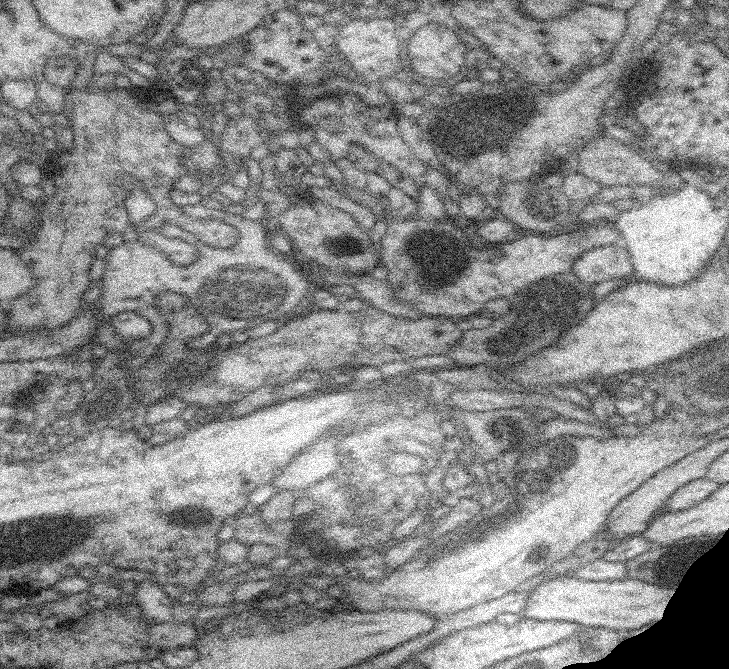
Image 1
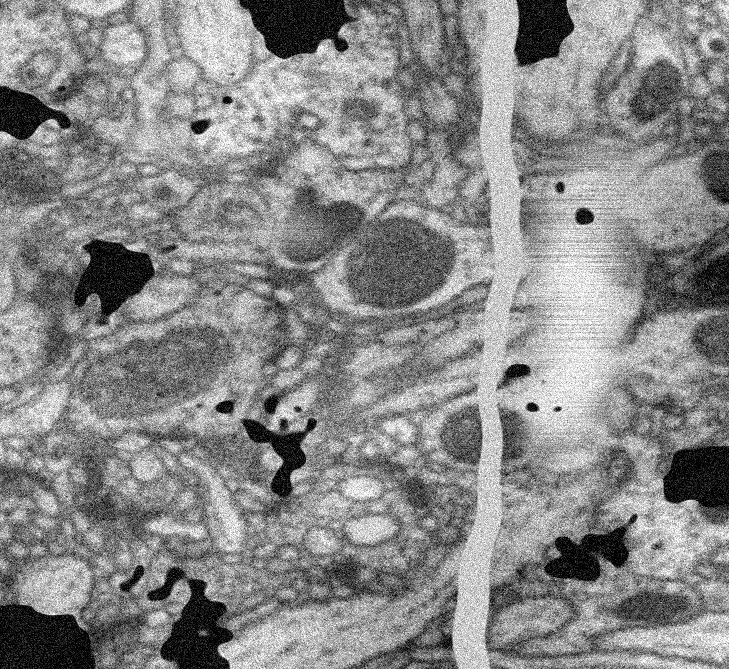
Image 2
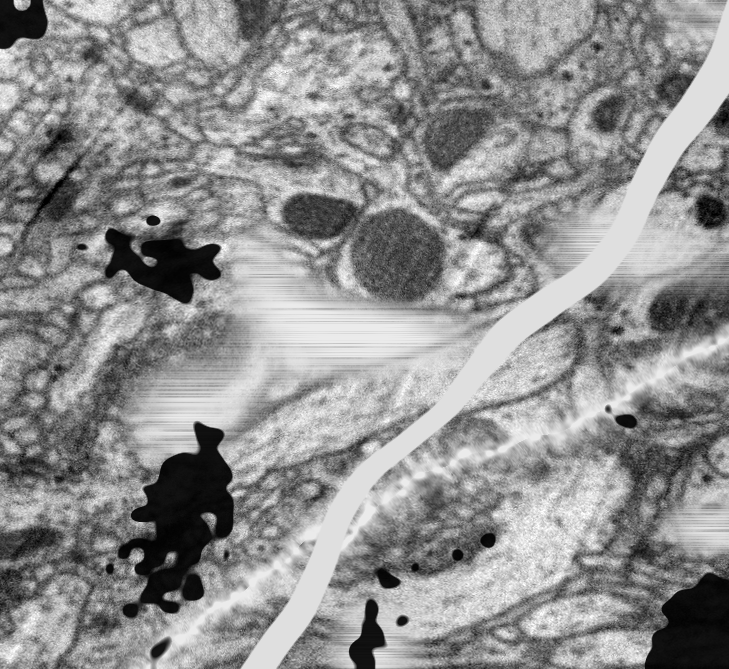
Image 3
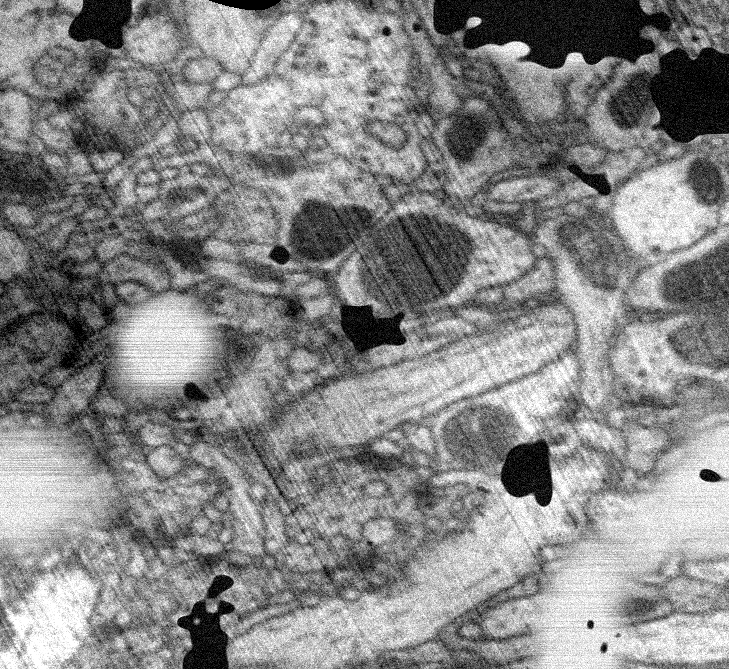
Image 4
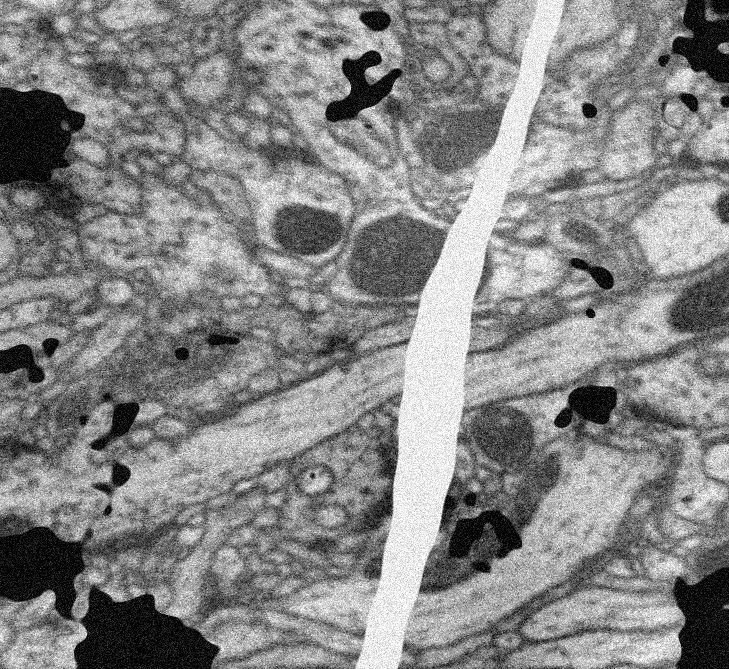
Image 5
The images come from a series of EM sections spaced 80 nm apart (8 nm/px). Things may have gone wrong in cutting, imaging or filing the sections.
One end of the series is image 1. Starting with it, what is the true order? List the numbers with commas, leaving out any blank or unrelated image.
1, 5, 3, 4, 2

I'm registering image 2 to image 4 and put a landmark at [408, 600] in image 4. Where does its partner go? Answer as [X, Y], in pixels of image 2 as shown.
[391, 600]

